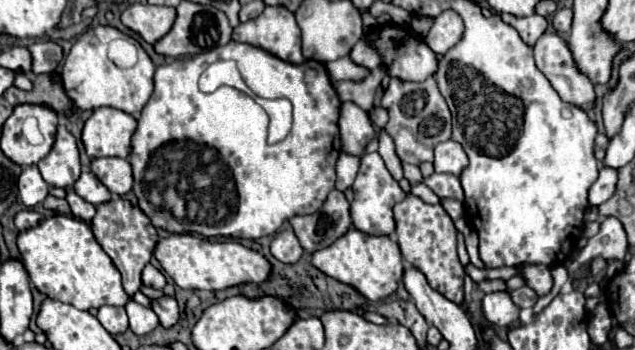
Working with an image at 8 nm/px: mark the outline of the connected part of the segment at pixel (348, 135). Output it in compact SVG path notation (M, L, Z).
M343 102L340 107L341 149L354 156L362 156L366 144L374 138L374 126L369 113L353 102Z

